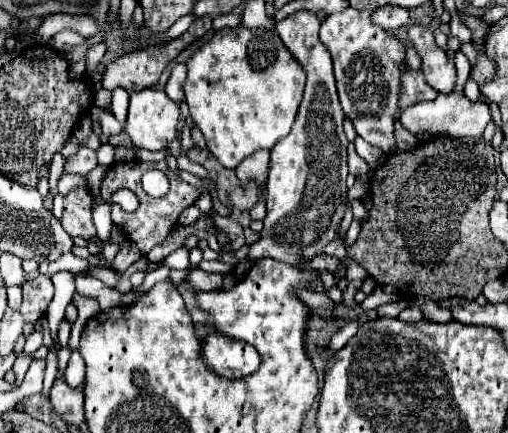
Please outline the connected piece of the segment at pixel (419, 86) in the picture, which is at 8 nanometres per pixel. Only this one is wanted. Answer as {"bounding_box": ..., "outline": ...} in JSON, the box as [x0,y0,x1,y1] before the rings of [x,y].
{"bounding_box":[400,70,438,108],"outline":[[[408,70],[408,72],[404,72],[400,82],[402,82],[402,96],[400,96],[402,108],[406,108],[414,102],[420,102],[420,100],[436,100],[436,96],[438,96],[438,92],[432,90],[432,86],[424,80],[422,72]]]}

